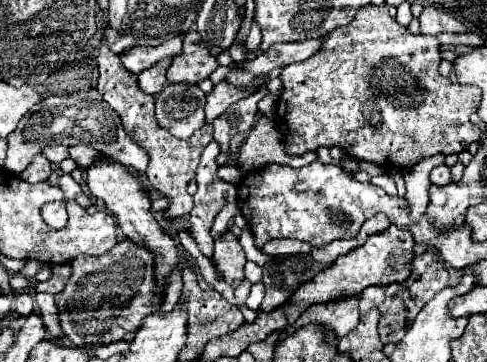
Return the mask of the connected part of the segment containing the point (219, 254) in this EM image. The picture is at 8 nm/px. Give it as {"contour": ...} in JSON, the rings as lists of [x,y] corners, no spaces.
{"contour":[[[226,232],[224,236],[216,238],[212,260],[214,260],[216,270],[224,278],[224,282],[230,284],[232,288],[236,288],[244,280],[246,256],[244,256],[240,242],[236,240],[232,232]]]}

